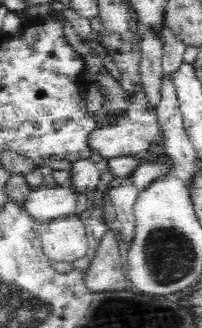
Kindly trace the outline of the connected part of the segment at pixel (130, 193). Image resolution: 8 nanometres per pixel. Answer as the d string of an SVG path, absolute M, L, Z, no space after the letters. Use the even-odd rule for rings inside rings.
M133 172L124 177L125 180L119 184L118 188L110 187L109 197L113 201L115 212L117 214L116 225L119 228L121 235L123 235L123 241L129 244L134 238L134 229L136 226L136 219L134 216L135 204L139 198L139 188L133 184Z

